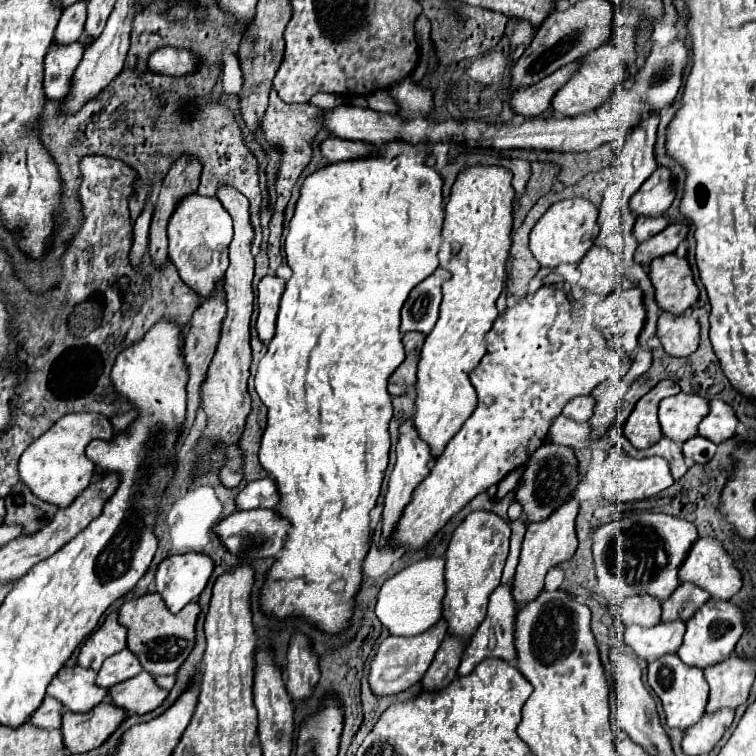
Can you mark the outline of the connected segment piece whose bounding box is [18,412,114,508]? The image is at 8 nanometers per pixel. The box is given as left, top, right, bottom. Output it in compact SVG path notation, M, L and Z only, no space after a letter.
M78 412L78 414L66 414L60 418L48 432L44 432L34 444L30 444L20 462L18 472L20 480L32 490L32 494L48 504L54 504L58 508L66 508L74 502L74 498L92 482L94 476L94 464L86 460L86 446L94 440L110 440L114 436L110 420L102 414L94 412Z

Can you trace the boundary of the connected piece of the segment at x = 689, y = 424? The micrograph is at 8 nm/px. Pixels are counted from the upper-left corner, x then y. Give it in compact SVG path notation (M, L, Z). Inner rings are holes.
M676 394L660 402L658 418L662 434L676 444L684 444L698 434L698 422L708 414L708 400L696 394Z

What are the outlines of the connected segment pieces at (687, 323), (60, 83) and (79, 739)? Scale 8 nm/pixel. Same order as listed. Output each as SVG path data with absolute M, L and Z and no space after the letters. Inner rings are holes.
M690 310L680 316L662 312L658 318L656 336L670 356L688 356L698 348L700 324L692 318Z
M56 42L48 48L44 58L44 92L50 100L62 100L68 92L70 78L82 58L84 46L80 42L72 42L72 46L56 46Z
M104 700L90 712L76 714L64 710L62 714L62 734L68 752L90 752L98 748L124 720L122 710L112 702Z

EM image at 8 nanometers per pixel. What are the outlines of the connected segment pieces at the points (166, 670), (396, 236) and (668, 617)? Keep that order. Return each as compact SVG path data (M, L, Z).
M150 592L146 596L124 602L118 612L118 622L128 628L128 650L136 654L142 668L152 676L174 674L178 666L186 660L186 656L194 648L194 624L200 614L200 606L196 602L186 604L180 612L172 614L160 594Z
M392 140L382 146L370 144L374 150L370 156L358 160L344 160L324 168L318 168L310 176L306 176L300 196L296 202L294 216L288 224L286 236L286 256L288 266L292 268L294 276L286 282L286 290L280 300L280 312L276 322L276 334L268 346L266 356L258 364L256 372L256 392L260 400L268 408L268 426L262 436L260 446L260 464L266 472L276 478L280 490L280 506L278 512L290 520L292 528L288 532L286 546L282 554L276 558L274 566L268 570L268 580L260 594L260 604L266 612L272 612L276 618L286 616L302 616L314 622L320 630L326 632L340 632L350 616L354 606L354 594L360 588L362 580L362 560L370 546L370 510L376 504L380 494L380 486L384 480L384 470L388 466L388 452L390 452L390 434L388 422L392 418L392 402L386 390L390 374L404 362L404 348L402 348L402 332L400 332L400 310L410 294L410 290L428 278L438 268L438 246L440 246L440 232L444 230L444 198L442 198L442 176L436 168L428 166L428 142L410 144L404 140Z
M680 584L674 594L662 604L662 620L674 622L674 620L690 620L704 602L710 600L710 594L694 584Z

